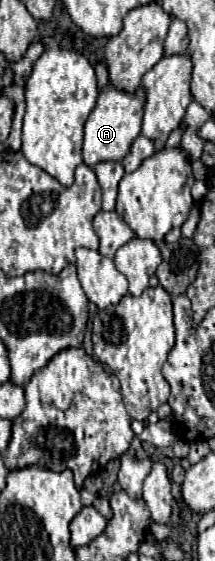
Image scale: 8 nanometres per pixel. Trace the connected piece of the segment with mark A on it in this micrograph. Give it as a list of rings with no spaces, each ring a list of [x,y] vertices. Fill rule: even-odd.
[[[107,83],[99,91],[97,105],[91,117],[85,123],[85,143],[83,143],[83,161],[93,167],[99,161],[121,161],[127,153],[131,143],[141,133],[141,119],[145,107],[145,89],[139,87],[135,93],[119,91],[111,83]]]

